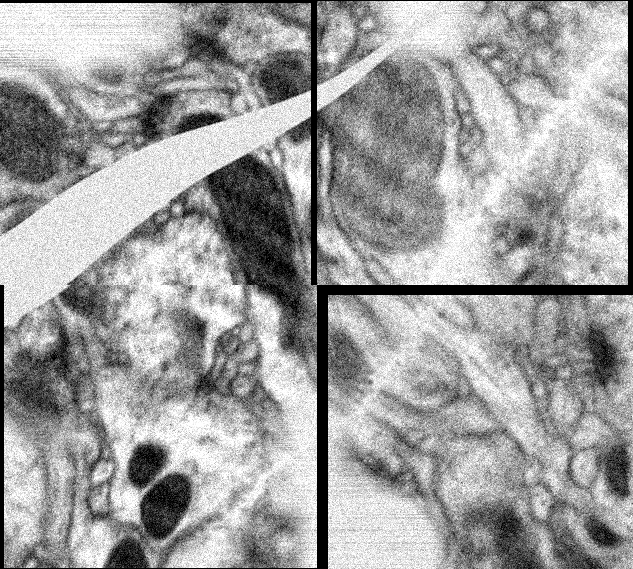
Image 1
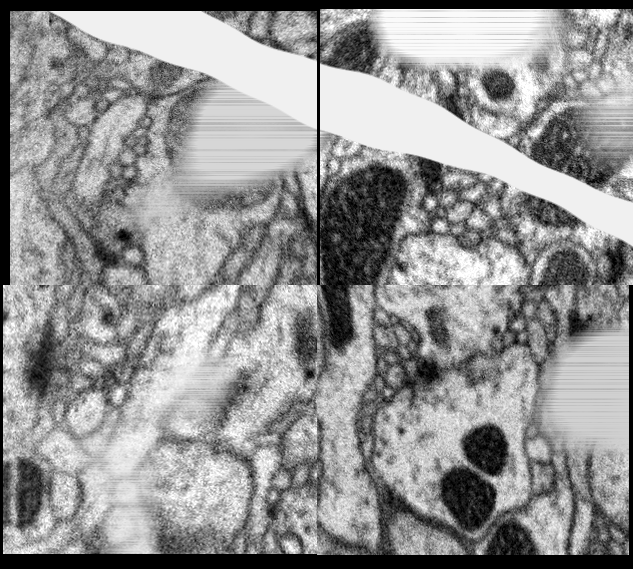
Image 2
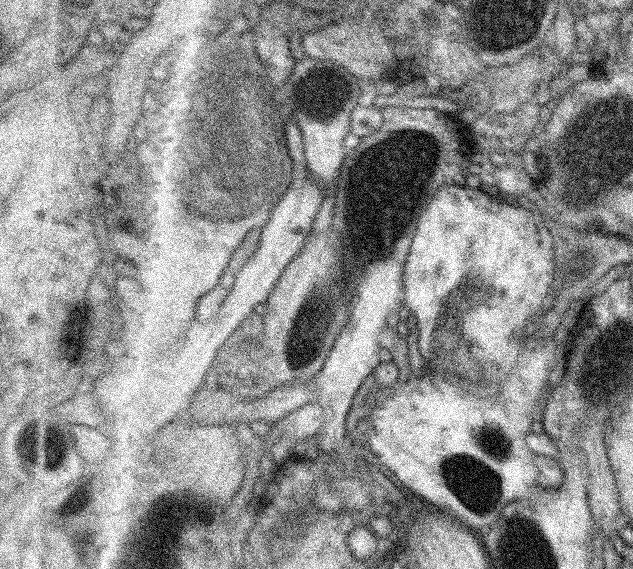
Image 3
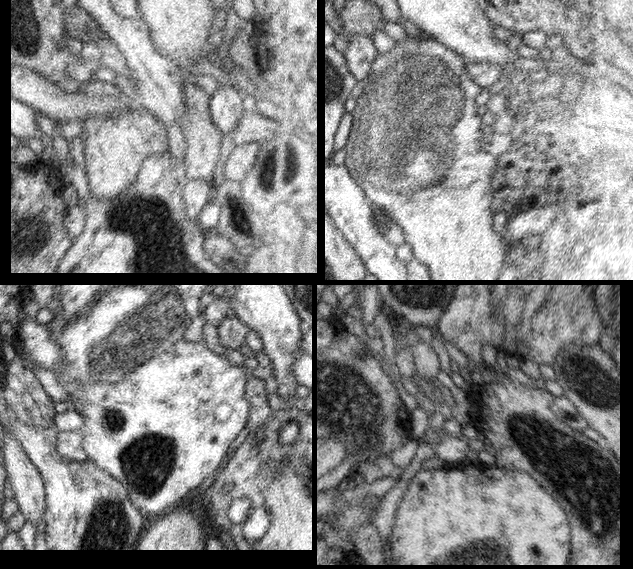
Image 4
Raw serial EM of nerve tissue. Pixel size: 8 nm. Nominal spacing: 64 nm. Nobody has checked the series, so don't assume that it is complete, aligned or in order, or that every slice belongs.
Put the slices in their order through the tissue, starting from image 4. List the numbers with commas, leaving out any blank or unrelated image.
4, 3, 1, 2

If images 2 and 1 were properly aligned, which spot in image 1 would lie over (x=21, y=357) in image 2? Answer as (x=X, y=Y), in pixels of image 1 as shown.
(x=624, y=349)

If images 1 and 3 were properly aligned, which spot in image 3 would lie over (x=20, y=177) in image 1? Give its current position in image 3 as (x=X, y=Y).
(x=594, y=205)

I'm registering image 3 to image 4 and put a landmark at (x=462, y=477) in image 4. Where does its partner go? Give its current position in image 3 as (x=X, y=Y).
(x=502, y=208)

